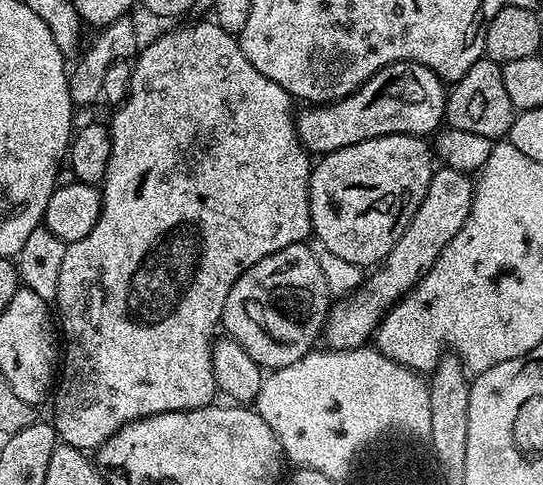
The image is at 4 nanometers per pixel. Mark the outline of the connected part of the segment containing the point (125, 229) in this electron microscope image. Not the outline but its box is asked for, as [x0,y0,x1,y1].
[50,21,314,451]

